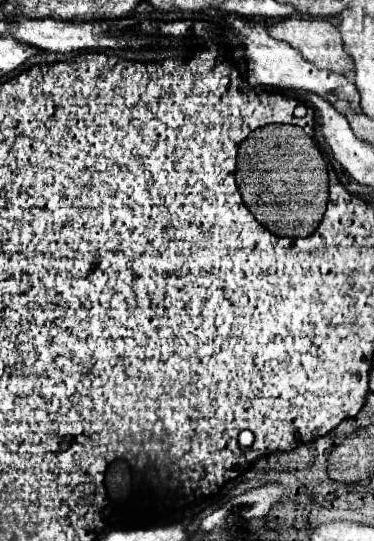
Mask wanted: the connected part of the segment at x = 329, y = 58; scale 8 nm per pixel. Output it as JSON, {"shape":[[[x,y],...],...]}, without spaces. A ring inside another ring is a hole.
{"shape":[[[287,17],[275,25],[269,25],[269,35],[273,35],[275,39],[281,39],[285,43],[289,43],[293,49],[301,51],[305,59],[313,61],[317,67],[345,75],[349,81],[355,81],[355,69],[353,69],[353,61],[349,61],[349,53],[343,49],[343,41],[341,41],[341,33],[339,29],[325,21],[325,19],[297,19],[297,17]]]}

